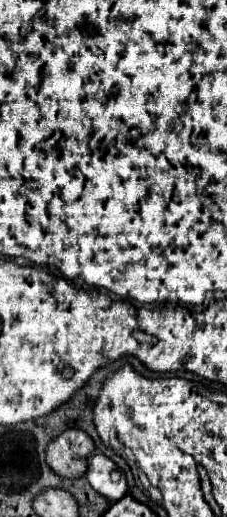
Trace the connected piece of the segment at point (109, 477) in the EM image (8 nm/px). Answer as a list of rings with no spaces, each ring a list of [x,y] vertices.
[[[100,451],[88,457],[88,471],[84,477],[88,479],[92,489],[104,495],[108,501],[118,501],[128,491],[124,473],[116,467],[114,461],[110,461]]]

